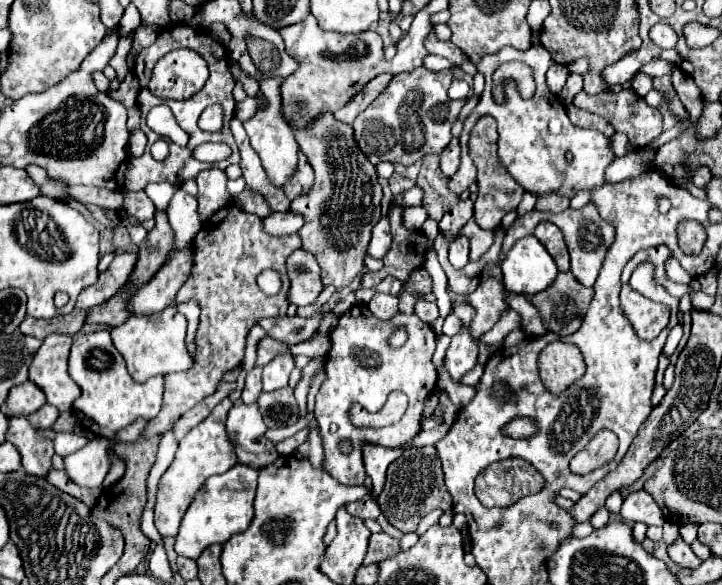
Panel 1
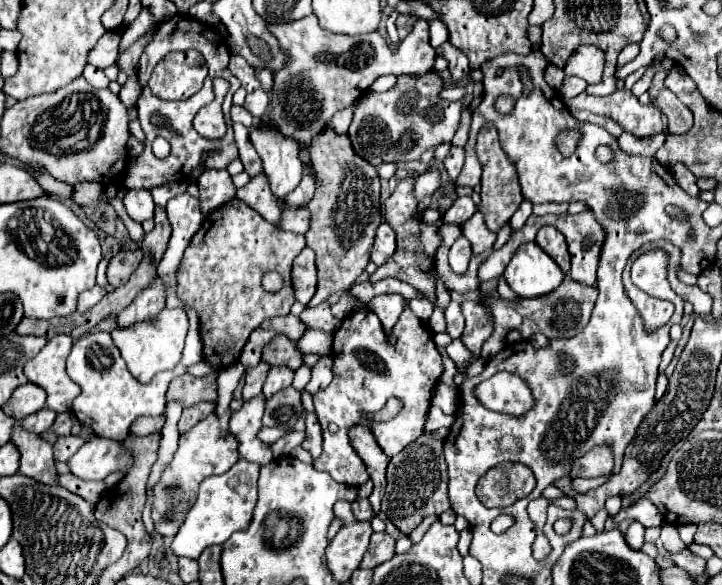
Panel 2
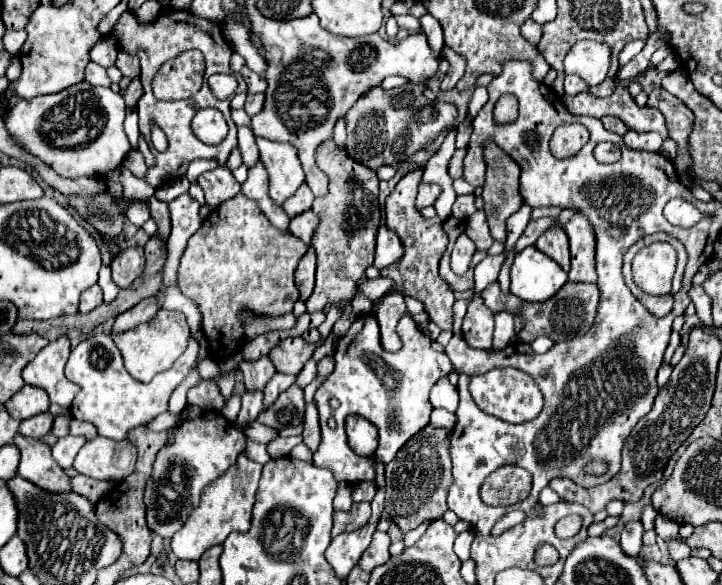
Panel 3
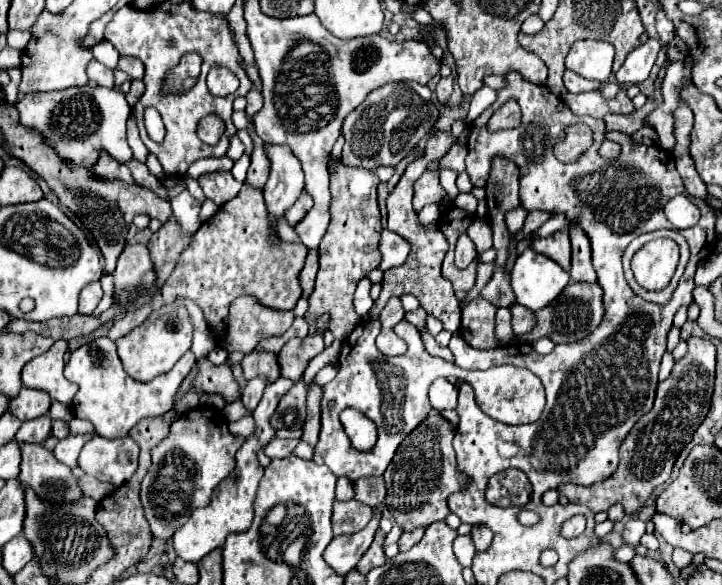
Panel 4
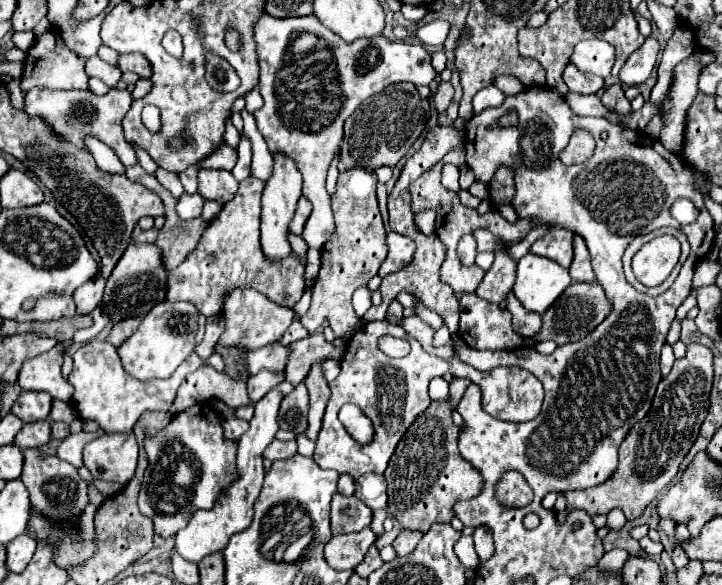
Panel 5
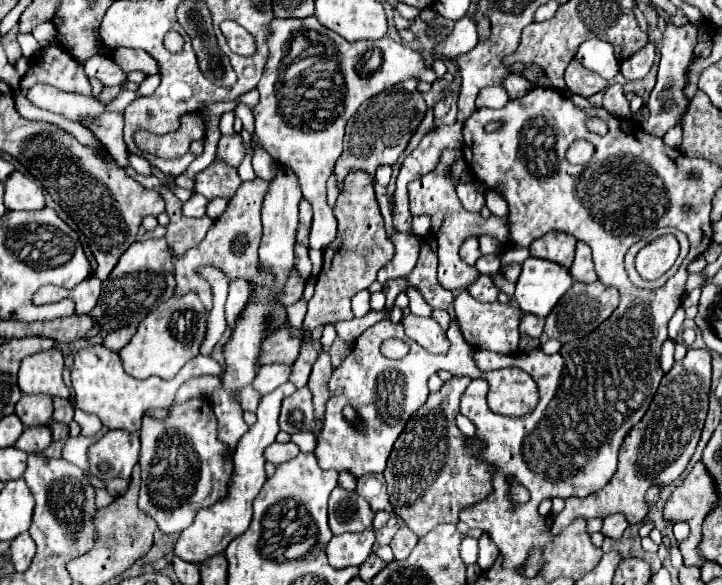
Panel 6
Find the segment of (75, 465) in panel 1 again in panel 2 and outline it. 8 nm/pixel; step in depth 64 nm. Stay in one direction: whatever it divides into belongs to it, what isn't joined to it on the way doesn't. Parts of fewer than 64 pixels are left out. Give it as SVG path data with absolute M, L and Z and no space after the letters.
M94 436L70 460L68 468L80 480L104 480L108 474L120 470L128 472L132 466L130 450L122 448L116 440Z

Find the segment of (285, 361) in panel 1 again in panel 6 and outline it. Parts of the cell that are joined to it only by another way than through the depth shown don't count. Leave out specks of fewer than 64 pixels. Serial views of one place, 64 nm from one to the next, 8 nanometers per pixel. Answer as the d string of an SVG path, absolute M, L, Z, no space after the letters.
M286 382L282 384L280 388L276 388L274 392L262 396L260 404L258 404L258 410L256 410L256 424L240 438L238 446L236 446L236 452L234 452L234 474L232 474L232 480L228 484L228 494L226 498L218 500L214 506L210 508L204 508L196 514L194 522L180 532L180 538L176 542L176 556L180 556L182 560L186 562L194 562L194 564L200 564L204 562L206 558L218 554L218 552L224 552L224 548L230 544L232 538L240 536L242 532L246 532L246 528L250 526L250 520L252 520L252 502L254 498L258 496L264 480L266 480L266 472L264 472L264 448L270 446L276 438L276 434L280 432L278 428L278 414L280 414L280 404L286 396L290 396L296 388Z

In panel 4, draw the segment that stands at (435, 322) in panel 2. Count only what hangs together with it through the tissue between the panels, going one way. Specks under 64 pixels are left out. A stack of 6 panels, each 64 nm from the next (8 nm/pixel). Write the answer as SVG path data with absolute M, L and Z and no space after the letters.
M436 134L428 140L428 146L426 146L426 154L422 158L416 158L416 162L412 162L404 176L400 178L400 182L396 184L396 188L388 194L386 198L386 206L388 206L388 230L400 234L404 240L410 240L410 246L412 246L412 252L408 254L408 260L400 266L400 268L390 268L388 272L384 272L384 280L382 280L382 292L380 292L380 298L374 302L372 310L368 312L368 318L376 320L380 310L386 306L388 298L390 296L404 296L404 294L412 294L420 300L420 306L436 316L442 324L444 324L444 330L448 332L456 332L458 326L460 326L460 302L458 298L454 296L454 290L452 290L452 284L440 274L440 266L442 266L442 260L448 252L448 240L446 236L436 228L436 222L430 224L430 226L424 226L420 224L418 220L418 214L412 206L412 188L414 188L414 182L418 180L420 174L426 172L426 166L428 162L432 160L438 160L442 158L448 148L452 146L452 136L450 134Z

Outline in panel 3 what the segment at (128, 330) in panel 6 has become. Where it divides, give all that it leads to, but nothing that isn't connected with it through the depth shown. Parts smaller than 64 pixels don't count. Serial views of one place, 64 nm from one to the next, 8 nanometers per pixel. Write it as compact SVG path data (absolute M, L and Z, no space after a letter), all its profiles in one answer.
M156 296L144 298L142 302L132 306L124 314L116 316L112 332L126 332L126 330L130 330L130 328L134 328L134 326L138 326L142 322L148 322L148 320L152 320L152 316L156 316L158 310L160 310L160 306L158 306L158 298Z

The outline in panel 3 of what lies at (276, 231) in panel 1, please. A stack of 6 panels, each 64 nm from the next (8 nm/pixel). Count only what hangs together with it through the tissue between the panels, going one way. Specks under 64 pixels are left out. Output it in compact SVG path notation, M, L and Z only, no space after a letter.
M308 210L302 212L300 216L290 219L288 230L294 236L300 236L300 240L304 240L306 244L310 244L310 236L312 236L316 224L318 224L318 216L312 210Z

